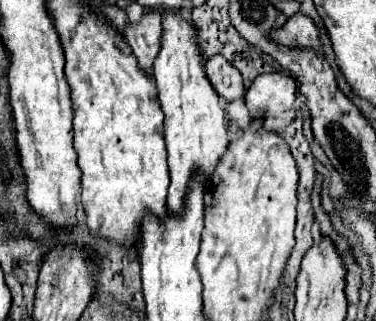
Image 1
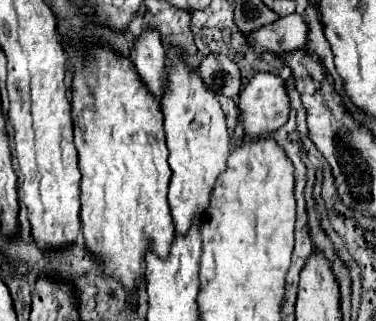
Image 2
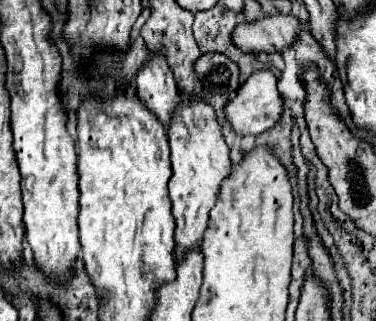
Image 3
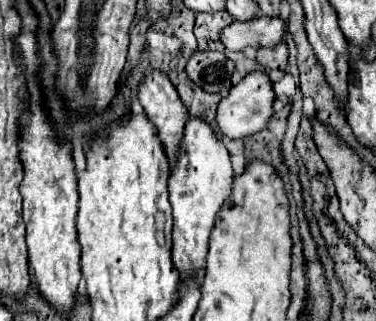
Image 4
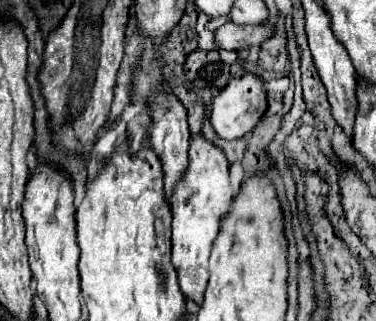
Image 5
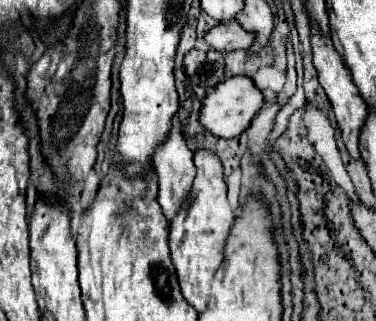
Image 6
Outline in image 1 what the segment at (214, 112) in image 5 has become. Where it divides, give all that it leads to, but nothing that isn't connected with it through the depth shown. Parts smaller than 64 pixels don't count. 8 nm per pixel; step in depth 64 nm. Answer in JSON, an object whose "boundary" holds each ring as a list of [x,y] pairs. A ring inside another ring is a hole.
{"boundary":[[[260,74],[244,94],[250,120],[262,120],[270,132],[282,132],[296,112],[296,80],[284,74]]]}

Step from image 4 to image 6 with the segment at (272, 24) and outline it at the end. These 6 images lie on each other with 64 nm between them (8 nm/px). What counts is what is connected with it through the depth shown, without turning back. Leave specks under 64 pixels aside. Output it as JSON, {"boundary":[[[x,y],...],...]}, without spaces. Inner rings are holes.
{"boundary":[[[238,22],[232,24],[218,24],[204,34],[204,44],[218,52],[230,52],[236,48],[248,48],[252,44],[252,36],[240,28]]]}

